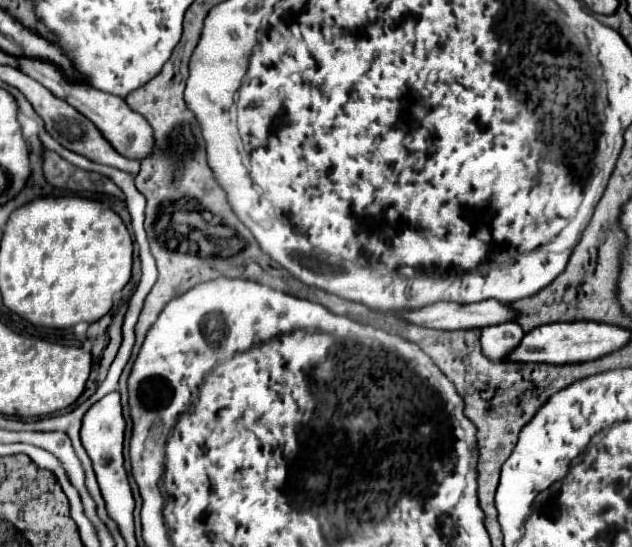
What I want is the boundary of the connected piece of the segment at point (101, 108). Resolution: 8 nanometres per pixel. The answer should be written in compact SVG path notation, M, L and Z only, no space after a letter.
M19 58L21 60L21 70L31 76L33 80L37 80L39 84L43 84L47 90L51 90L55 96L63 98L65 102L69 102L77 112L81 112L85 118L89 118L97 128L99 132L107 138L107 142L125 158L131 158L131 160L143 160L143 158L149 158L153 154L153 148L155 148L155 138L153 138L153 128L149 126L149 122L133 112L123 98L119 96L113 96L113 94L107 94L107 92L101 92L93 86L89 88L81 88L81 84L69 84L69 80L65 80L65 76L61 76L61 68L57 66L51 66L47 64L45 60L25 60L25 58Z

